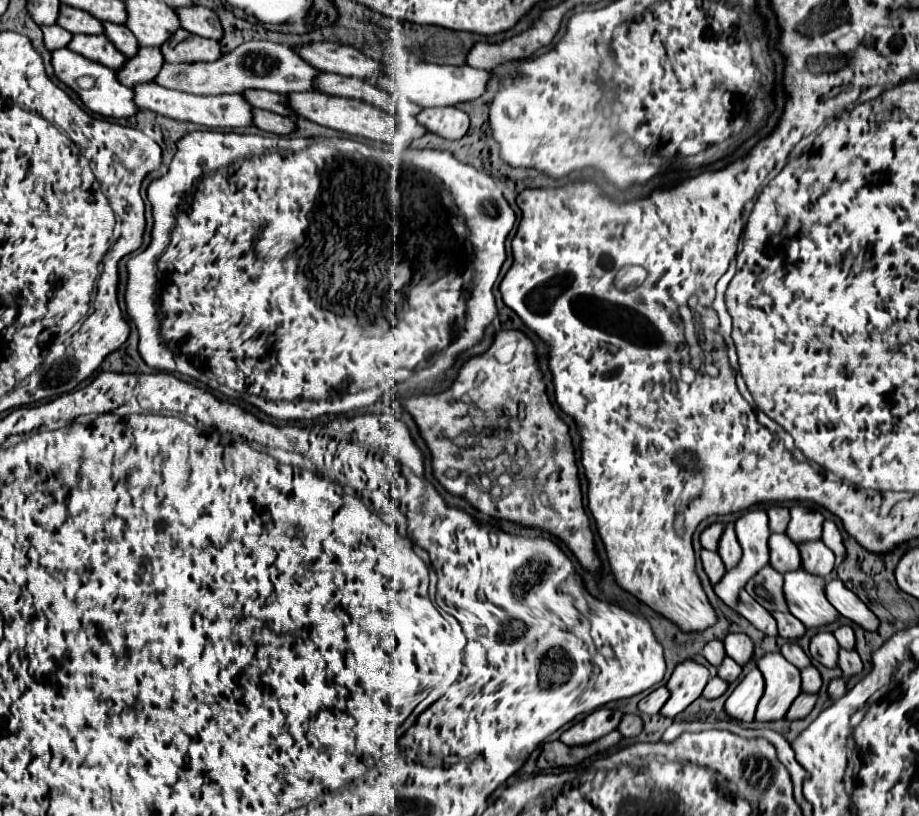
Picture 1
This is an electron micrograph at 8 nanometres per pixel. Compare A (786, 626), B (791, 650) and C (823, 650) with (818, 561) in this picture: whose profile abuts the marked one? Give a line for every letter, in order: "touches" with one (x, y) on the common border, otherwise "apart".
A: apart
B: apart
C: apart

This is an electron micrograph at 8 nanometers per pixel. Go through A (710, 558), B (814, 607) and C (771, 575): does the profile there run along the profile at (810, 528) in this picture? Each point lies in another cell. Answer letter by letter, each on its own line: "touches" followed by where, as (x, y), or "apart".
A: apart
B: apart
C: apart

